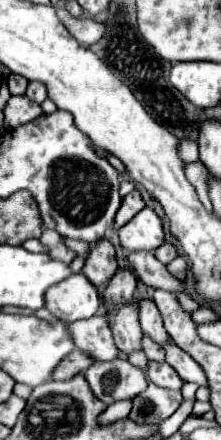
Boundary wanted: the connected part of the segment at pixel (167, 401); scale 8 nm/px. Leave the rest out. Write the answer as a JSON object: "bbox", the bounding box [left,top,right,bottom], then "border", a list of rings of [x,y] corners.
{"bbox":[129,382,183,424],"border":[[[149,382],[147,390],[133,398],[133,410],[129,418],[139,424],[159,424],[179,408],[181,400],[183,398],[179,390],[159,388]]]}

